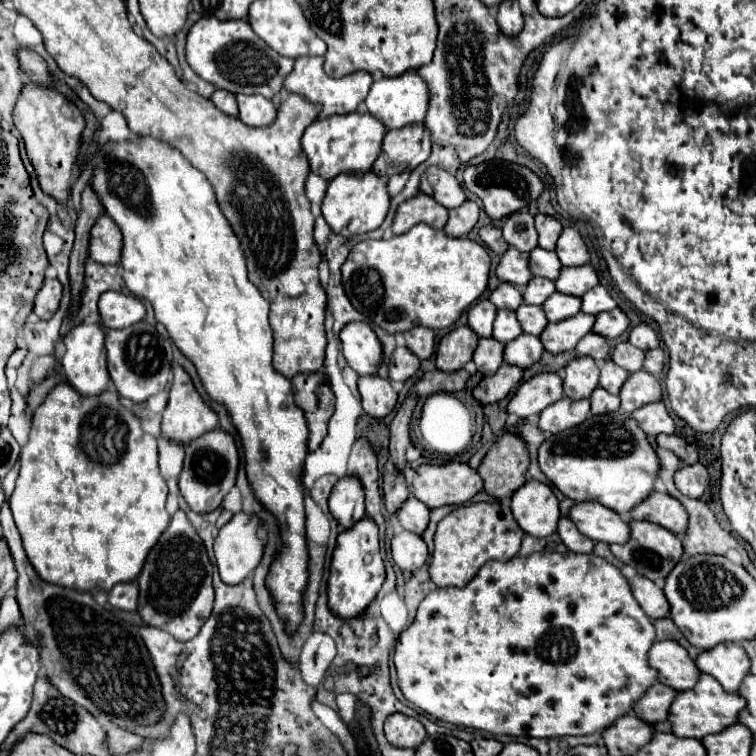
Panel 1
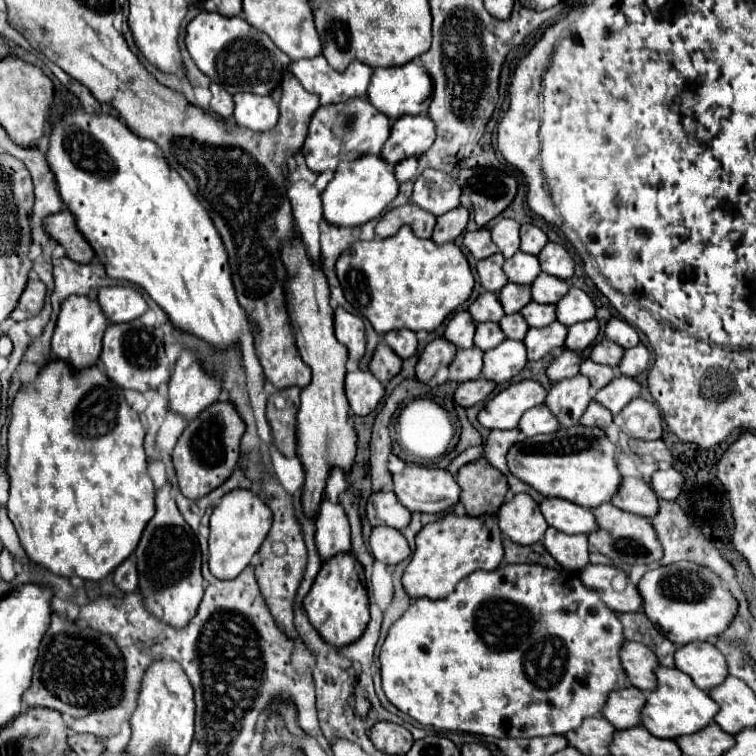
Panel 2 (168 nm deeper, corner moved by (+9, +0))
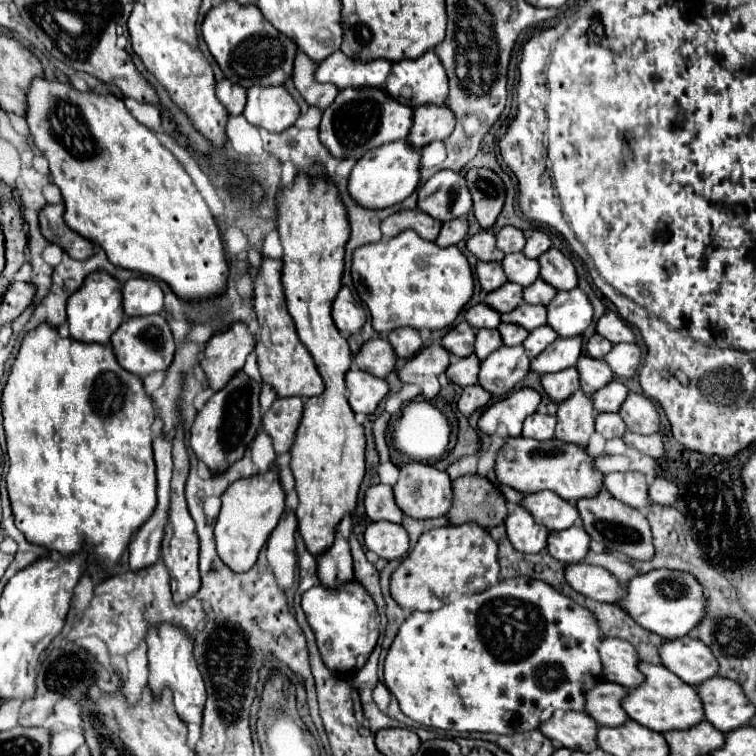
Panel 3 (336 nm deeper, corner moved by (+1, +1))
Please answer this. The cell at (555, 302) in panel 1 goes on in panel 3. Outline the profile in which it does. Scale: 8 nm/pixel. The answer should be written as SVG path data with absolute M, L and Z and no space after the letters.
M521 301L511 313L501 315L501 321L503 323L515 323L527 331L533 331L533 329L547 323L547 309L543 305L529 305L529 303Z

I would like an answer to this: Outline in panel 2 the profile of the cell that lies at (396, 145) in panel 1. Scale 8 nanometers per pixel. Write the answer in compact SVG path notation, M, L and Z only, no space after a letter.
M403 116L393 124L391 134L383 144L381 156L385 158L387 164L395 166L397 162L411 156L407 154L409 148L415 148L415 156L421 156L425 150L429 150L433 140L435 140L435 124L431 118Z

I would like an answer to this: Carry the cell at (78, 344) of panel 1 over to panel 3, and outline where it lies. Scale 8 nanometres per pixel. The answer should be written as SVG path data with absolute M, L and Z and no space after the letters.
M107 271L91 273L87 281L83 283L83 289L79 289L75 295L67 301L67 317L69 317L69 331L71 337L85 343L109 343L115 329L121 325L125 313L123 313L123 283L109 275Z

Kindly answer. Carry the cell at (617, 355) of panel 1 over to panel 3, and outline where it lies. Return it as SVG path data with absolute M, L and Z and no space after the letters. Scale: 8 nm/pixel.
M593 333L593 335L587 339L585 351L587 351L587 355L593 357L593 359L603 359L603 357L611 351L611 347L613 347L613 343L609 343L607 339L603 339L603 337L599 337L597 333Z

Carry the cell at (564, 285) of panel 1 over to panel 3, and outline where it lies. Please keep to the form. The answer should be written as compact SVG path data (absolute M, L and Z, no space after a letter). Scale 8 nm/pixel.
M543 279L535 281L533 285L523 289L523 299L531 305L547 305L553 297L555 297L555 289L551 289L551 285L547 285Z

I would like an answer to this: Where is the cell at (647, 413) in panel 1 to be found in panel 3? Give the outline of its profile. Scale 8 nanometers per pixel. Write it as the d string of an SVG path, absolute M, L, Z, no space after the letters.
M629 393L623 401L619 415L627 423L627 429L641 435L651 435L659 431L659 413L653 401L639 393Z

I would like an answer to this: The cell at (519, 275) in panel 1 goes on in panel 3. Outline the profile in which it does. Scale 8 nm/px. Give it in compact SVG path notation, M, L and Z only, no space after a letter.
M477 263L475 267L475 275L479 279L479 285L483 291L495 291L499 289L503 283L507 283L507 277L501 269L499 263Z

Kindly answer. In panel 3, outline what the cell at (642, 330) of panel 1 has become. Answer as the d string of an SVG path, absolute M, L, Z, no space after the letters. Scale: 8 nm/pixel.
M607 311L605 315L599 317L597 333L611 343L623 343L623 341L633 343L635 341L635 335L633 335L631 327L613 311Z

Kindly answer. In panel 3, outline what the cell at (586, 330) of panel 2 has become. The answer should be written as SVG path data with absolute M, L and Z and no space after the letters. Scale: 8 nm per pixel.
M581 335L569 339L555 339L539 357L531 361L529 371L537 375L557 373L567 367L573 367L579 355L581 355Z

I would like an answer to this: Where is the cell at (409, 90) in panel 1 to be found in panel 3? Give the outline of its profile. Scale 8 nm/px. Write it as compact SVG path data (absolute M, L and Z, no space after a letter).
M427 51L419 59L411 59L411 61L403 59L403 61L395 63L393 71L391 71L389 79L387 79L387 85L385 85L385 91L393 99L397 99L399 103L405 103L409 107L419 107L419 105L427 105L427 103L441 105L447 99L447 89L449 89L447 73L443 69L443 63L435 55L435 51Z

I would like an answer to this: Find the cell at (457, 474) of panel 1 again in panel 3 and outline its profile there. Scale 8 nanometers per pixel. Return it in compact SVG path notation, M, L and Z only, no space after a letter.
M407 463L401 467L401 475L399 481L393 487L395 493L395 503L399 505L399 509L413 519L431 519L431 517L443 517L447 515L449 507L451 507L451 499L453 499L453 491L451 491L451 479L445 471L439 471L431 465L423 465L423 463Z

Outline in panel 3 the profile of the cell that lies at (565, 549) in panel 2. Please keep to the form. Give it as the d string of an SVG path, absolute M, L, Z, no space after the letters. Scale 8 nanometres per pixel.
M571 525L571 529L563 529L561 533L549 533L547 549L549 553L565 563L579 563L589 551L589 535L583 525Z

